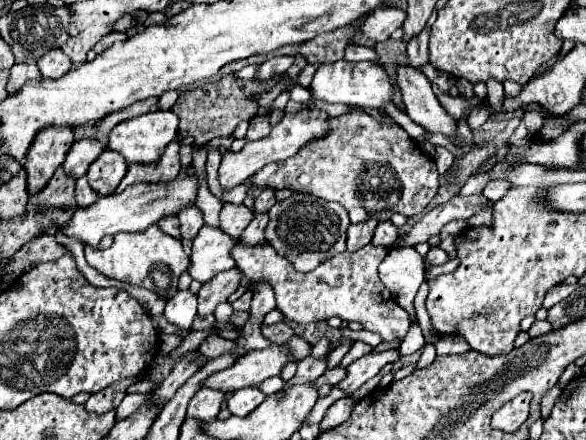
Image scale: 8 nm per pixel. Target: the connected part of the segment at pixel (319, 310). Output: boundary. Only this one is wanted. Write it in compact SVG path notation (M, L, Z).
M236 239L236 245L232 247L236 267L246 275L246 279L264 281L274 289L276 307L284 313L286 319L296 323L312 323L338 315L340 319L356 321L364 329L378 333L382 337L382 343L394 343L406 337L406 331L410 327L410 315L394 301L392 293L378 277L378 265L386 257L386 253L386 247L376 247L368 243L356 253L344 251L318 265L314 271L300 273L268 243L244 245L240 243L240 239Z

